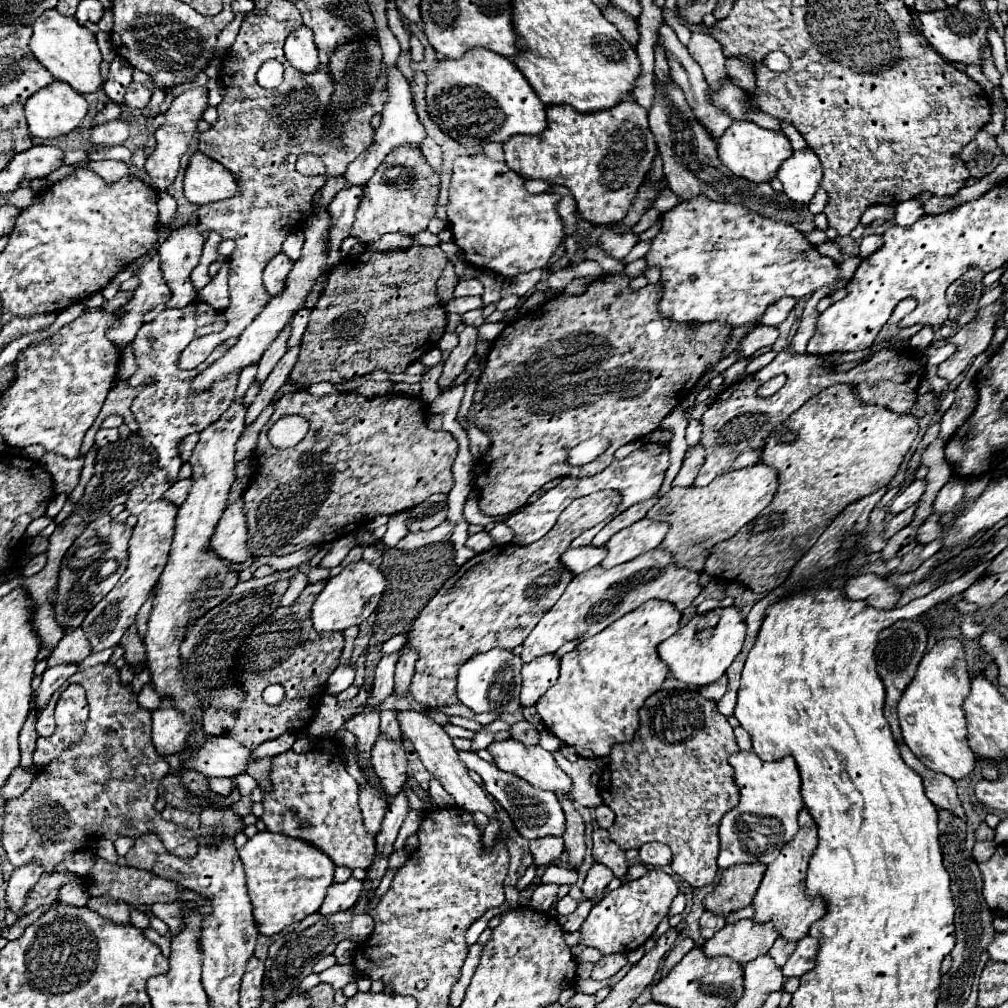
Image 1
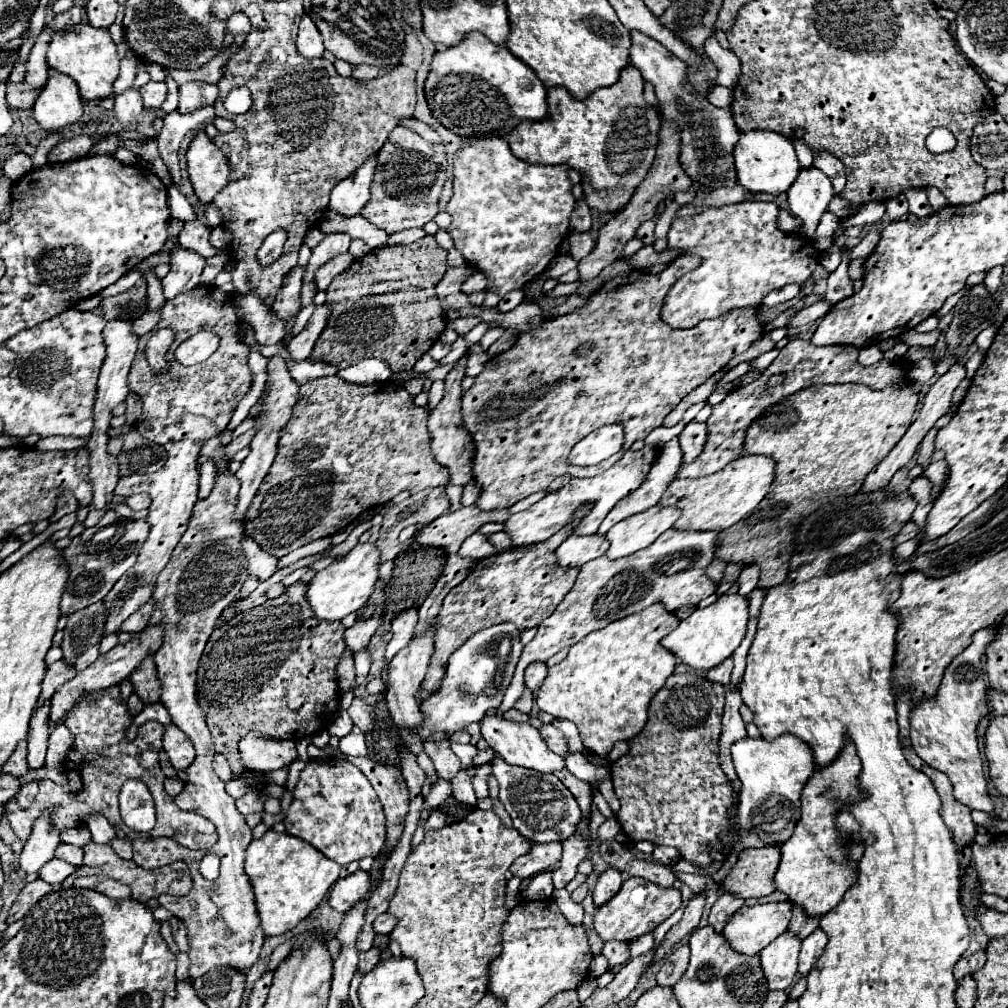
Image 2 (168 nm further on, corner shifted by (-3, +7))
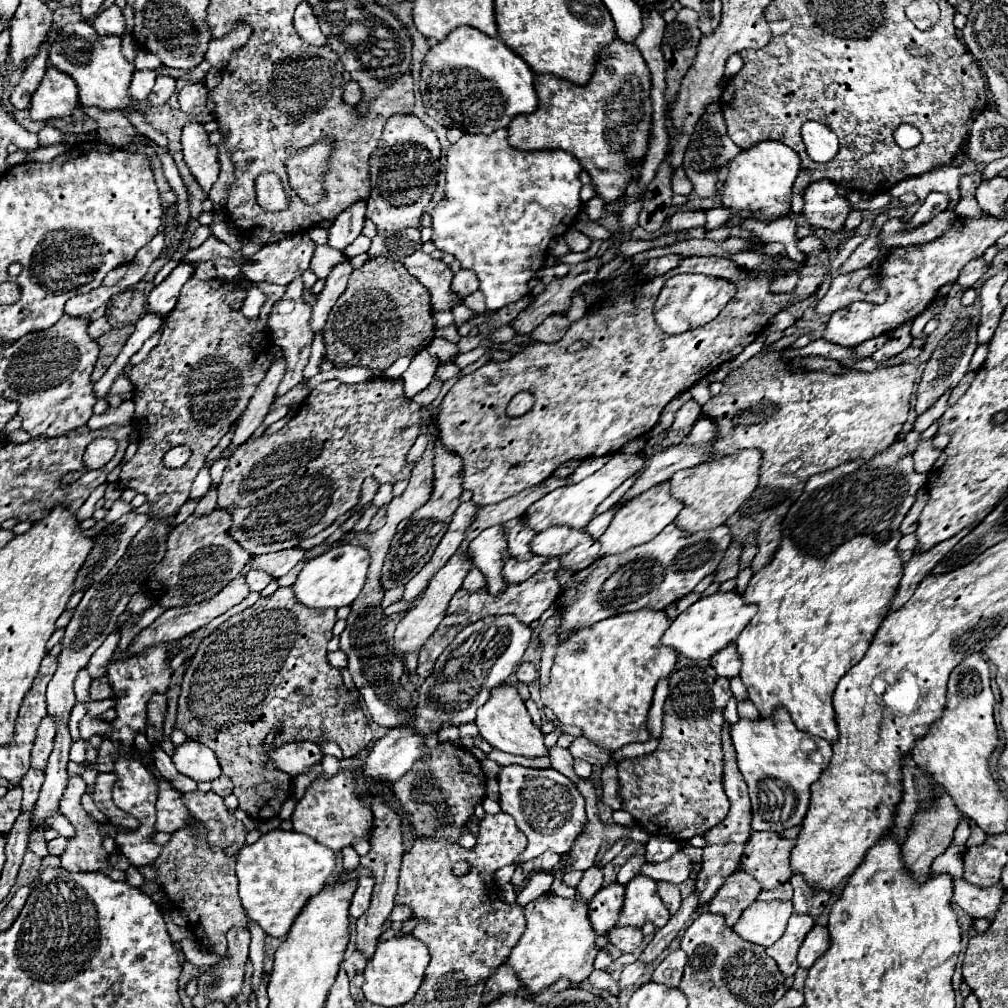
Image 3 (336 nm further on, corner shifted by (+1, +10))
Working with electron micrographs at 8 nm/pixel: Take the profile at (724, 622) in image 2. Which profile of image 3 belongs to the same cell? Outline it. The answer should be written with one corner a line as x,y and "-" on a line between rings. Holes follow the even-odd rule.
717,592
713,596
703,596
677,616
677,620
663,634
661,644
673,648
693,662
709,660
741,634
741,630
751,622
755,612
757,610
753,608
753,604
747,604
739,592

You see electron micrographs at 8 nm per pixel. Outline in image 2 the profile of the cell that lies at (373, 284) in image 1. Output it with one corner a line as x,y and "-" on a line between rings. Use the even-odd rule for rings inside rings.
423,237
411,245
381,247
357,259
345,273
335,277
327,289
327,303
333,305
333,313
325,331
315,343
311,359
321,359
337,369
345,369
363,359
375,357
385,361
395,373
413,369
415,361
433,347
447,327
435,295
435,285
447,271
445,257
447,251
435,243
435,237

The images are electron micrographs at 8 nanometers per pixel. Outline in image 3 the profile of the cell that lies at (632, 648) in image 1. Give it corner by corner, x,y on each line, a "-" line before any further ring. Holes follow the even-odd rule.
637,610
627,614
611,616
591,628
583,628
583,632
575,632
569,640
561,642
561,648
555,656
551,668
551,680
547,686
539,690
541,704
551,708
561,724
573,724
583,730
583,736
613,752
631,742
647,742
649,734
645,728
647,712
651,706
655,684
669,676
677,662
677,652
661,644
661,636
671,626
671,620
663,610

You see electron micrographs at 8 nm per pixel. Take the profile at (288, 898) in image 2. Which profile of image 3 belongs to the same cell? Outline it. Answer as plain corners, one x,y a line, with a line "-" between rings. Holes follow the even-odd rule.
277,828
263,834
255,844
241,848
237,856
239,898
253,922
269,936
283,938
305,904
323,890
333,870
335,854
329,848
315,844
309,836

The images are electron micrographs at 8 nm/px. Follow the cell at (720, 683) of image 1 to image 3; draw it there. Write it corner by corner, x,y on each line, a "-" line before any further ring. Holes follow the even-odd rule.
731,644
731,648
725,648
723,652
719,652
719,656
715,656
715,660
711,660
711,666
715,668
715,672
723,678
735,678
739,674
739,658
737,658
737,648
735,644

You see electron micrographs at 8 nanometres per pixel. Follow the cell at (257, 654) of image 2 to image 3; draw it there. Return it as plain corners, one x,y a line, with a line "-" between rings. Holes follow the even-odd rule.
281,586
275,594
259,598
251,608
231,616
207,638
203,638
183,676
177,726
187,734
187,738
199,740
215,752
221,770
235,784
233,794
239,798
239,806
253,820
275,818
281,804
287,796
291,796
289,775
281,775
267,756
259,752
259,744
265,740
267,732
279,730
275,736
275,746
299,740
333,740
341,746
345,758
355,756
373,740
361,708
351,708
351,696
343,684
341,672
327,662
327,644
335,622
337,618
333,610
307,608
305,604
299,604
291,586

